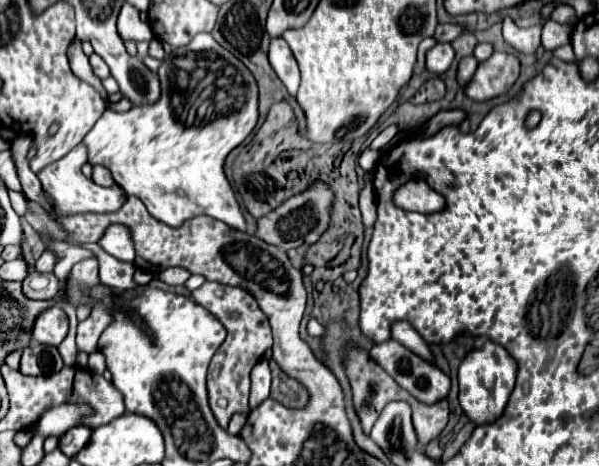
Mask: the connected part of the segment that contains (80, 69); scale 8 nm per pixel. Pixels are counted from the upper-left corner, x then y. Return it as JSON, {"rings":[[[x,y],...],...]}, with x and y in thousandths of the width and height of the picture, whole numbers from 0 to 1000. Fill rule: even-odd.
{"rings":[[[122,86],[122,90],[119,90],[119,99],[115,99],[115,107],[112,107],[112,124],[115,124],[115,137],[119,137],[122,159],[125,159],[129,167],[135,167],[139,176],[159,185],[159,189],[169,197],[169,206],[179,223],[179,202],[175,202],[175,193],[172,193],[172,185],[169,185],[169,172],[155,159],[152,142],[149,142],[149,124],[139,116],[132,86]]]}

